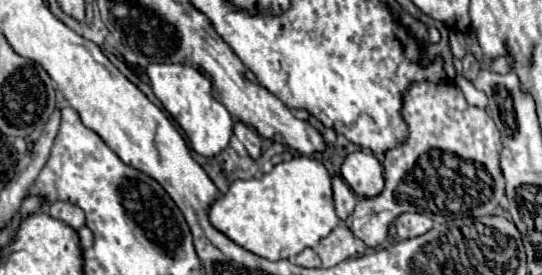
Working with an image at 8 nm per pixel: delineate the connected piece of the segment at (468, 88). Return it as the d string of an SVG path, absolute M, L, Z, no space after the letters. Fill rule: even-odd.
M457 75L455 80L456 85L462 90L468 104L477 106L479 108L486 108L488 105L487 95L477 90L474 85L461 75Z

